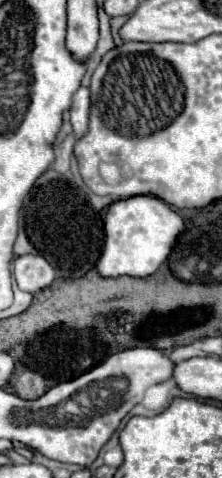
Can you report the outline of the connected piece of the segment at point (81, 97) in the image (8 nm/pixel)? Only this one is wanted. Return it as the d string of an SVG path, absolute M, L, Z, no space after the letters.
M80 86L74 94L74 102L70 108L70 122L74 128L74 136L82 138L88 132L88 114L90 114L90 90Z

